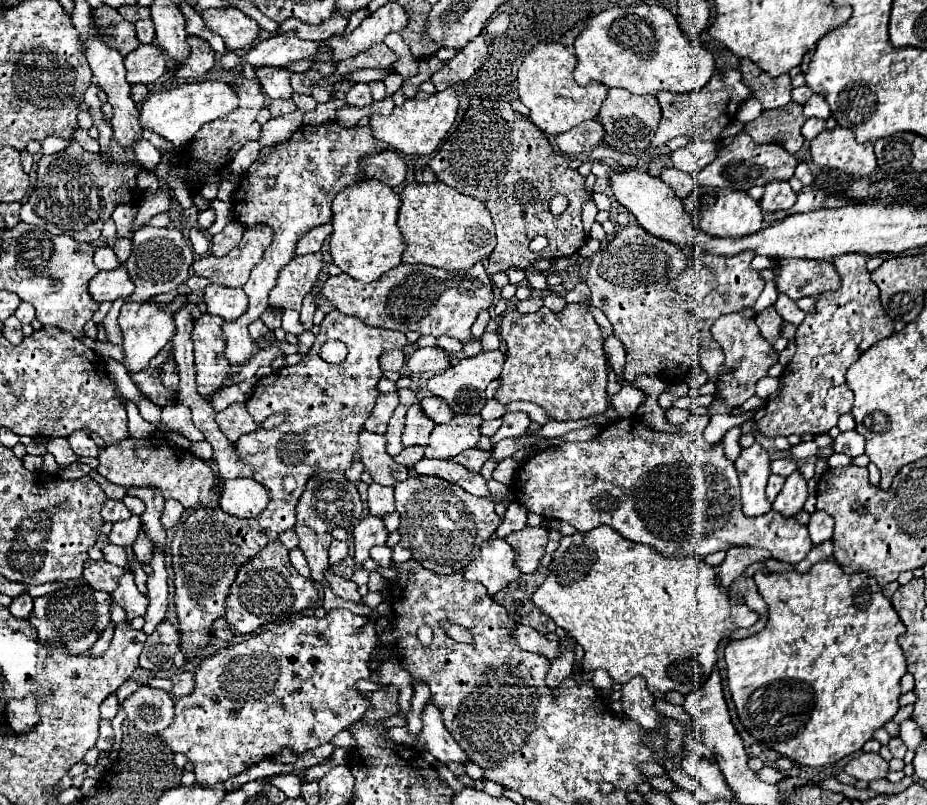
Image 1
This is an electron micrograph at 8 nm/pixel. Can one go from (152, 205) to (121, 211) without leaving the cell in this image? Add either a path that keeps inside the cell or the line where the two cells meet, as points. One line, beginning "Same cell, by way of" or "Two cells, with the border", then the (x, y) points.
Two cells, with the border (135, 230), (131, 225), (133, 223), (134, 217), (137, 215), (138, 205)

